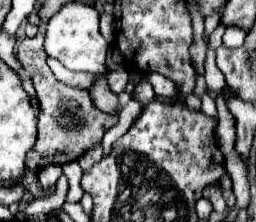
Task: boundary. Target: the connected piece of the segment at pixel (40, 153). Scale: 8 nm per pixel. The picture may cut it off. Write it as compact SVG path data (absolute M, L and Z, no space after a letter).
M40 25L40 31L32 39L24 39L16 53L18 61L30 75L38 101L40 101L40 113L38 113L38 141L34 149L28 153L26 165L32 173L38 173L46 165L64 165L68 161L76 161L82 153L86 153L94 143L98 143L104 133L118 123L118 115L104 113L94 107L90 95L86 89L70 87L60 83L50 67L46 65L46 53L44 53L44 25Z

